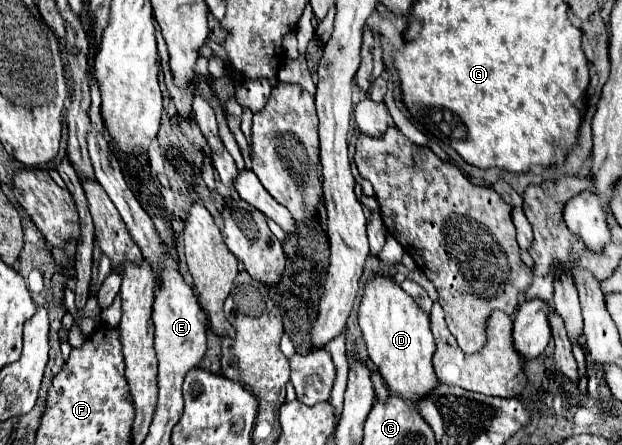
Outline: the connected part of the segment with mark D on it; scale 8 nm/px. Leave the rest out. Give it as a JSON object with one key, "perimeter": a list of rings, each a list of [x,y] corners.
{"perimeter":[[[372,272],[368,276],[358,308],[358,324],[368,348],[368,358],[392,392],[416,404],[418,398],[428,396],[436,388],[438,378],[434,376],[432,368],[436,346],[430,332],[430,318],[424,314],[424,310],[420,310],[420,306],[416,306],[410,294],[400,290],[400,284],[396,284],[394,278],[380,272]]]}

